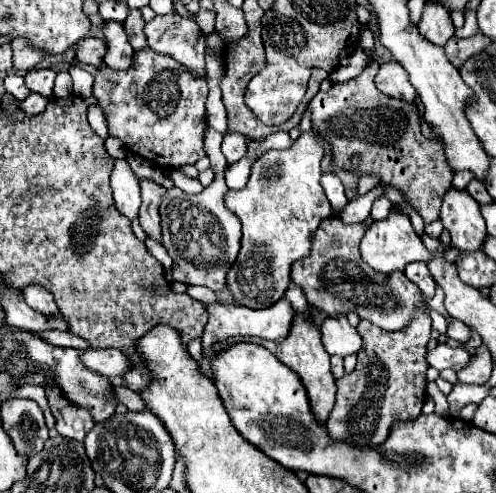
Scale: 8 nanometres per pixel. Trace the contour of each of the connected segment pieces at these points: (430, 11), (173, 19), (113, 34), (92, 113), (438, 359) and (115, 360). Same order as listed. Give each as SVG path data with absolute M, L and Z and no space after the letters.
M427 3L423 17L419 21L419 31L425 39L429 39L435 45L445 45L453 37L453 23L449 17L449 11L439 3Z
M177 13L157 15L145 25L145 35L151 49L167 53L195 77L207 77L205 35L195 21L183 19Z
M107 21L103 25L105 33L105 43L107 43L107 55L105 55L105 65L117 71L127 71L133 65L133 47L127 41L127 35L123 31L121 23Z
M90 105L87 114L88 122L101 138L104 140L109 136L105 114L97 105Z
M439 343L433 351L427 353L427 363L435 369L453 369L459 371L463 369L463 365L467 365L467 361L471 359L469 351L465 347L449 347L447 343Z
M85 349L81 361L87 369L101 375L123 375L129 369L129 359L119 349Z

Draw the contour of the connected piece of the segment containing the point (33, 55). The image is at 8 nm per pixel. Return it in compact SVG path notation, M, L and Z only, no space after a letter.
M13 39L11 47L13 47L13 67L15 69L29 71L47 57L47 53L43 53L39 49L31 49L25 39Z

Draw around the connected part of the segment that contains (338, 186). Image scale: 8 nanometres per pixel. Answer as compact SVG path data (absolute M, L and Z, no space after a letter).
M329 173L329 175L321 175L321 187L325 189L331 205L333 205L333 211L339 209L339 207L345 207L345 193L343 193L343 183L337 175Z

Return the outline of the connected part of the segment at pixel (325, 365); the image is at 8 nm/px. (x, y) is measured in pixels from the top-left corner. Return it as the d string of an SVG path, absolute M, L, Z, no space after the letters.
M295 315L289 335L277 345L275 357L277 357L283 365L287 365L291 371L295 371L295 373L299 375L301 383L303 383L305 389L307 389L311 413L313 413L315 421L317 421L319 425L323 425L323 423L327 421L331 409L333 409L337 387L335 387L335 377L333 377L333 373L331 373L331 367L329 367L329 353L323 349L319 329L315 329L311 323L307 323L301 315Z

